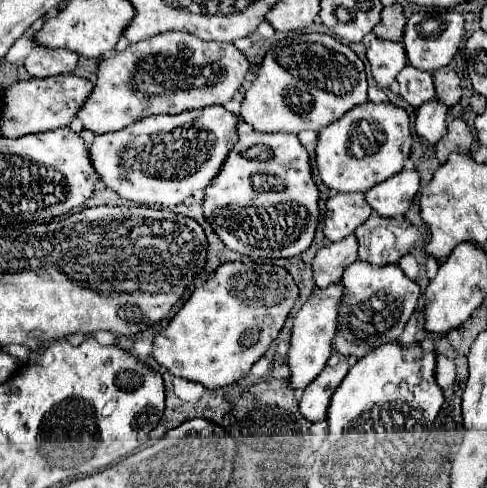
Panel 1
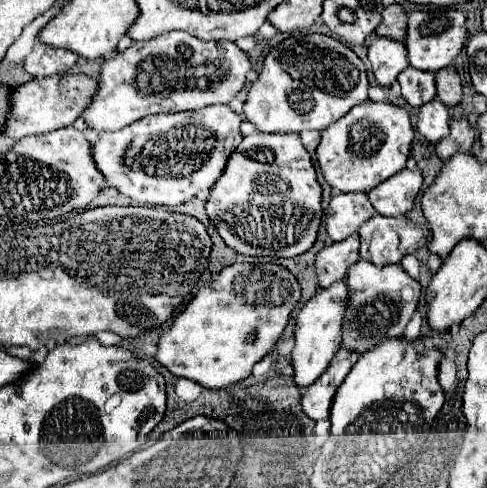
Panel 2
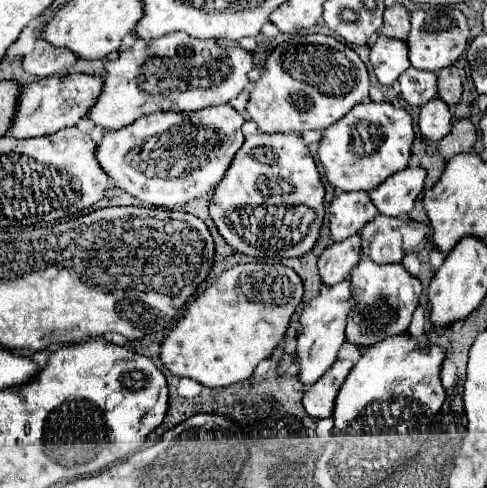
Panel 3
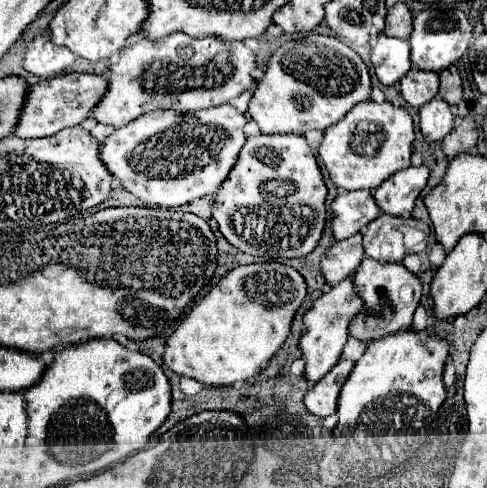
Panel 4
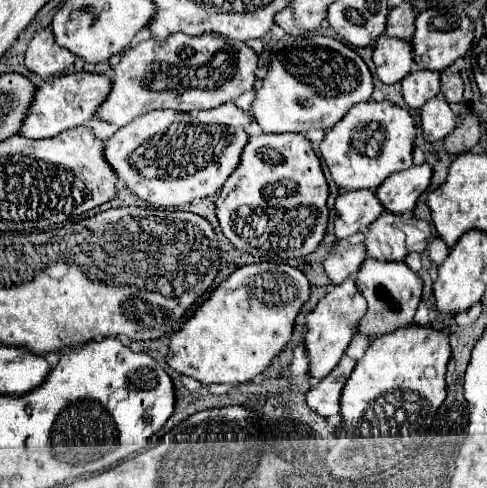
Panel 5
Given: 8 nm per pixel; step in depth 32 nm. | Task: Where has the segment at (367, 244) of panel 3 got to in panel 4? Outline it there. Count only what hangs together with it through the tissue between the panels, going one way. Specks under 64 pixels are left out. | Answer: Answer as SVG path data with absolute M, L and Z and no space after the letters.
M380 214L368 224L368 234L364 236L366 256L378 262L402 262L406 256L404 234L396 226L396 218Z

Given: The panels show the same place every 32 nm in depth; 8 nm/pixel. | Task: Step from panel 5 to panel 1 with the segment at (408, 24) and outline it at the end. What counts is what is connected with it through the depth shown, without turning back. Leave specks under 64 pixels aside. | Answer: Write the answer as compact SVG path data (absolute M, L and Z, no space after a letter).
M400 4L388 6L382 10L382 20L374 28L378 38L386 38L392 42L402 42L404 38L404 28L406 28L406 16Z

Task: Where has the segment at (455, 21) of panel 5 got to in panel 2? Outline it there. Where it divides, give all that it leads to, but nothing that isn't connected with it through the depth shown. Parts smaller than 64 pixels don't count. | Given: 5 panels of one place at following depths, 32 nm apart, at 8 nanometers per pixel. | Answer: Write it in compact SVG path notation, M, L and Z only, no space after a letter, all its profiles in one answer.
M432 8L432 10L412 12L410 22L408 22L408 34L406 34L406 40L404 40L404 44L408 48L410 66L414 66L418 70L438 72L438 70L450 66L456 60L456 56L464 48L466 38L468 38L466 18L460 10Z

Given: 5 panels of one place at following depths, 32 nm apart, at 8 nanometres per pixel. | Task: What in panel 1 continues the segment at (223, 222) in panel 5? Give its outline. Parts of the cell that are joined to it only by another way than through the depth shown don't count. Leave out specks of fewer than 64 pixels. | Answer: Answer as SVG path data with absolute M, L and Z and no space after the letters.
M240 134L238 144L228 154L220 174L206 188L204 214L214 226L214 232L226 244L226 248L236 250L250 258L292 258L310 248L316 226L320 220L320 190L314 182L310 156L300 144L296 134Z

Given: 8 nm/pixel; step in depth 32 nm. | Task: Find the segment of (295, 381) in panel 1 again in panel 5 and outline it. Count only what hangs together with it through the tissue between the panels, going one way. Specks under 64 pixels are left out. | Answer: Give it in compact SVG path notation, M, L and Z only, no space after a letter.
M346 278L342 284L334 286L324 296L324 300L320 300L316 304L316 308L306 316L308 332L304 338L304 346L310 356L310 376L312 378L324 378L326 374L330 374L334 370L334 366L340 362L346 348L350 346L352 338L358 334L360 318L364 316L364 312L368 312L366 308L368 308L368 304L366 304L364 296L360 296L360 290L356 288L356 280Z

